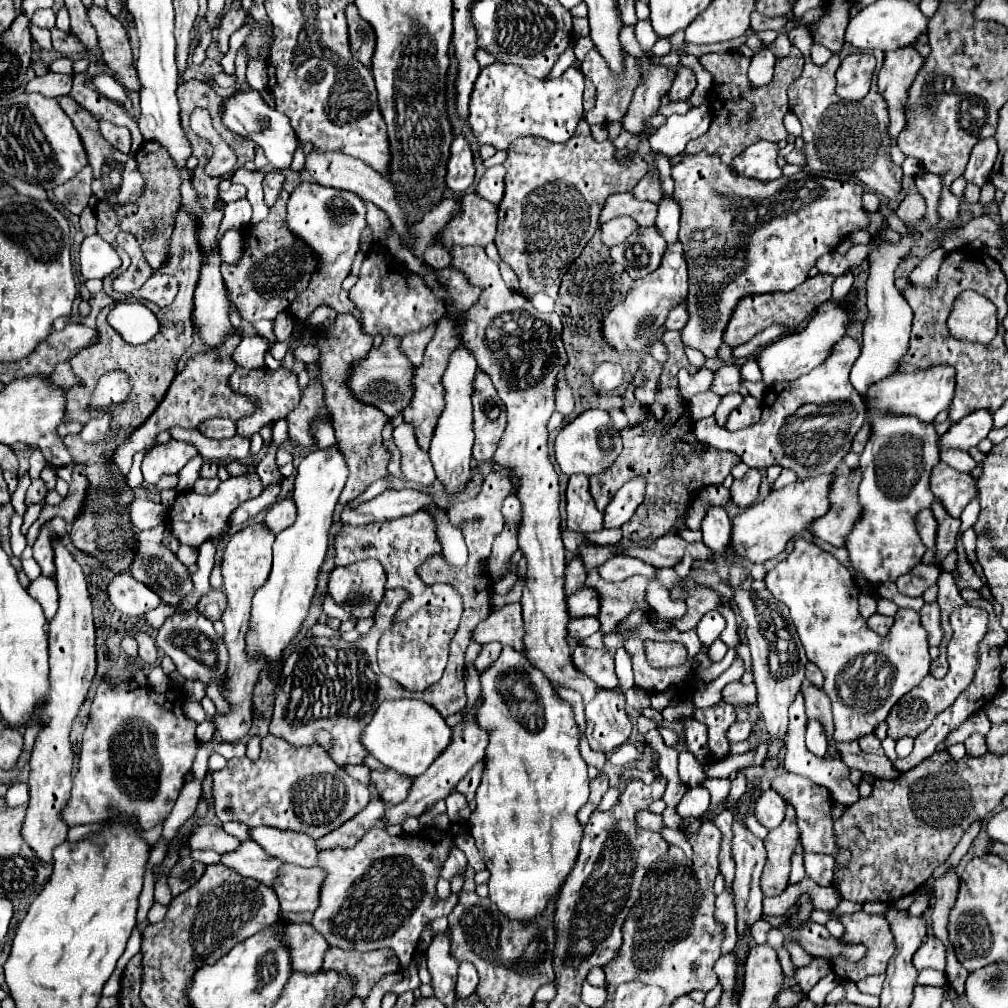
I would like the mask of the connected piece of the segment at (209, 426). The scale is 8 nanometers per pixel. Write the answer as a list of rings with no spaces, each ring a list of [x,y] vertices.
[[[213,418],[211,422],[205,422],[199,426],[199,432],[205,434],[207,438],[233,438],[237,436],[237,424],[233,420],[223,420],[223,418]]]

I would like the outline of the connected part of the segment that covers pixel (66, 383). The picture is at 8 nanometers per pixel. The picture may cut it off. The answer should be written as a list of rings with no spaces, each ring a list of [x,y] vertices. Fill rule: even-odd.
[[[69,362],[59,364],[51,376],[53,376],[53,380],[55,380],[55,382],[59,382],[63,388],[71,388],[73,384],[79,384],[79,378],[77,378],[77,376],[73,376]]]

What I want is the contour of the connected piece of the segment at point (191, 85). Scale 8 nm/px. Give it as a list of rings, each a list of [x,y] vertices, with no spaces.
[[[189,80],[189,82],[179,84],[177,98],[179,98],[179,106],[181,106],[181,126],[187,126],[189,114],[193,108],[197,108],[197,104],[205,106],[209,110],[209,114],[215,116],[215,120],[219,120],[221,96],[217,96],[205,82]]]

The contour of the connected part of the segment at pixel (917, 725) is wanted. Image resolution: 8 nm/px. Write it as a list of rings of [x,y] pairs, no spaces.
[[[959,606],[953,610],[951,618],[949,618],[949,624],[953,628],[953,638],[949,640],[947,646],[947,660],[949,664],[949,672],[945,678],[937,680],[933,676],[925,676],[923,682],[907,692],[893,708],[891,708],[891,714],[887,716],[887,734],[893,738],[893,740],[899,740],[903,736],[915,736],[919,732],[923,732],[931,720],[943,712],[945,708],[949,708],[955,698],[971,684],[973,680],[973,672],[975,672],[975,664],[977,664],[977,642],[983,638],[985,630],[987,630],[987,614],[985,610],[981,608],[975,608],[975,606]]]

